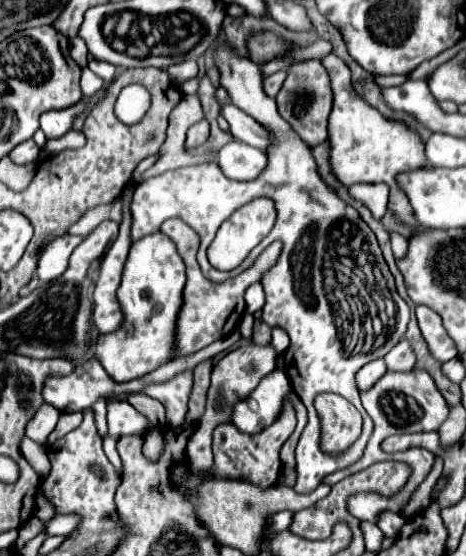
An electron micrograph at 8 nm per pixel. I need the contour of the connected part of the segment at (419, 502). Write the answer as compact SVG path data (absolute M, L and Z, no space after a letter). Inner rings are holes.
M435 456L435 464L433 464L430 473L424 481L421 482L419 490L415 490L415 492L411 494L411 498L407 503L409 505L406 505L403 512L406 517L419 514L419 512L429 504L429 492L431 492L431 488L434 487L441 476L441 470L443 470L443 460L441 460L441 456Z

